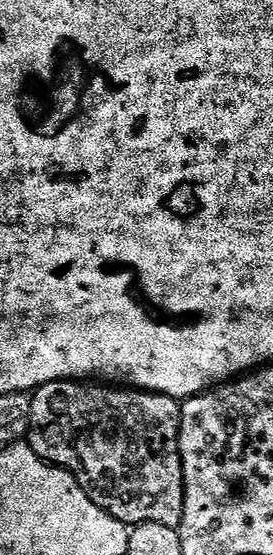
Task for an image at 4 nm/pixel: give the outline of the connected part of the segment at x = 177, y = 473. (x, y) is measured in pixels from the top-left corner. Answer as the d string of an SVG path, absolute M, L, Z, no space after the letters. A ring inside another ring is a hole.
M60 379L33 392L30 427L25 442L46 463L63 467L76 477L88 497L116 521L127 525L163 523L179 528L184 517L184 473L180 457L182 403L155 391L99 385L94 381Z

